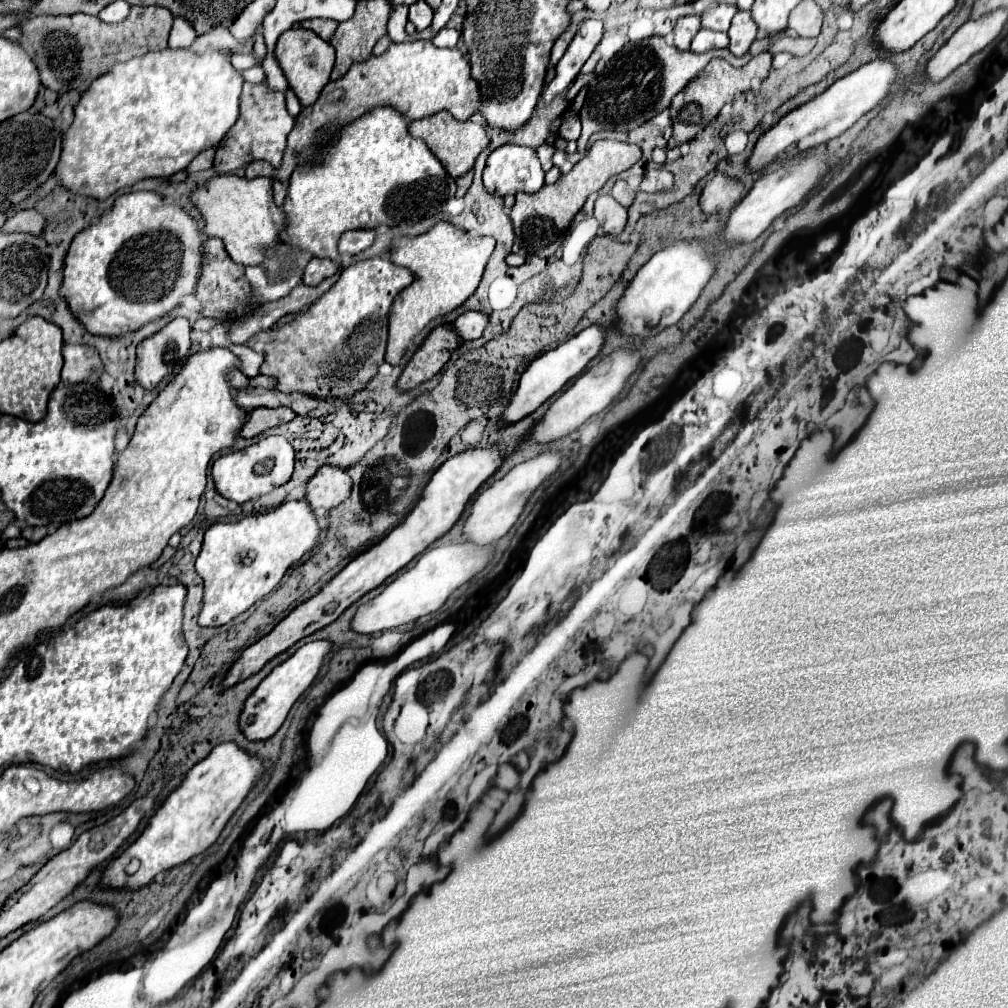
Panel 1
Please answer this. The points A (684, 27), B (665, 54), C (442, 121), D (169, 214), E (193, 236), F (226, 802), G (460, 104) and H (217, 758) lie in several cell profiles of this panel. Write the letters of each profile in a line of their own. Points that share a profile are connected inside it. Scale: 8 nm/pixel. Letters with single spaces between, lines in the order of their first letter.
A
B
C
D E
F H
G

